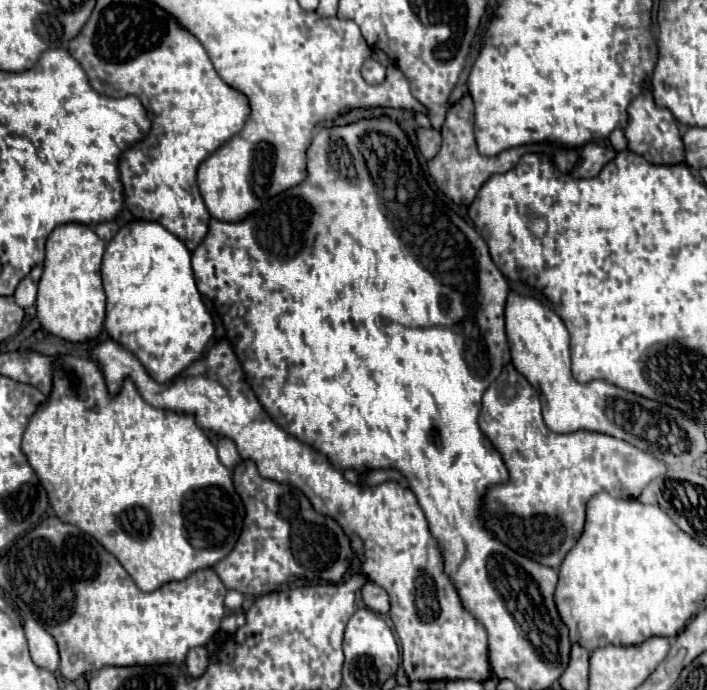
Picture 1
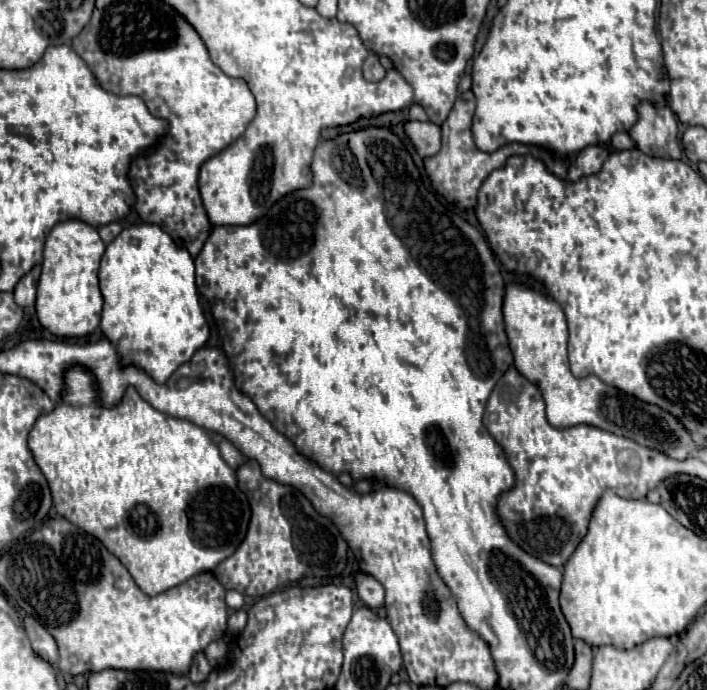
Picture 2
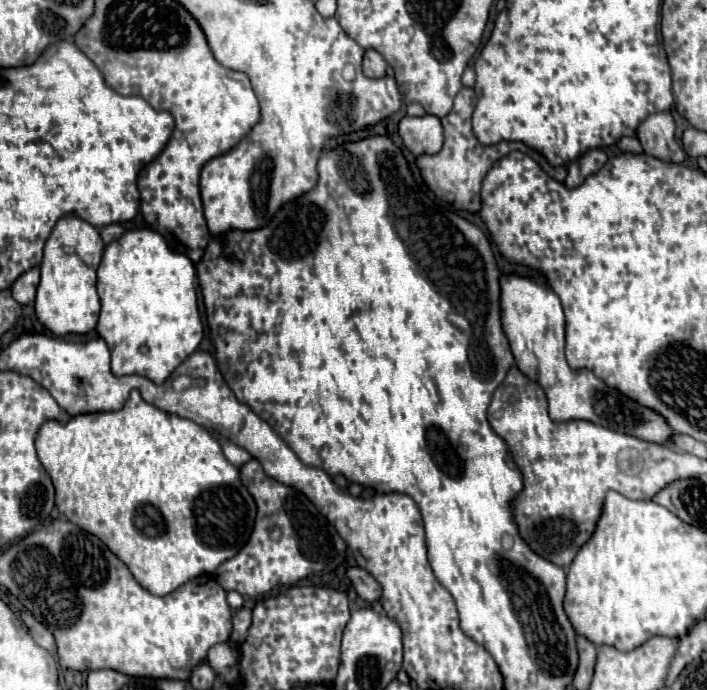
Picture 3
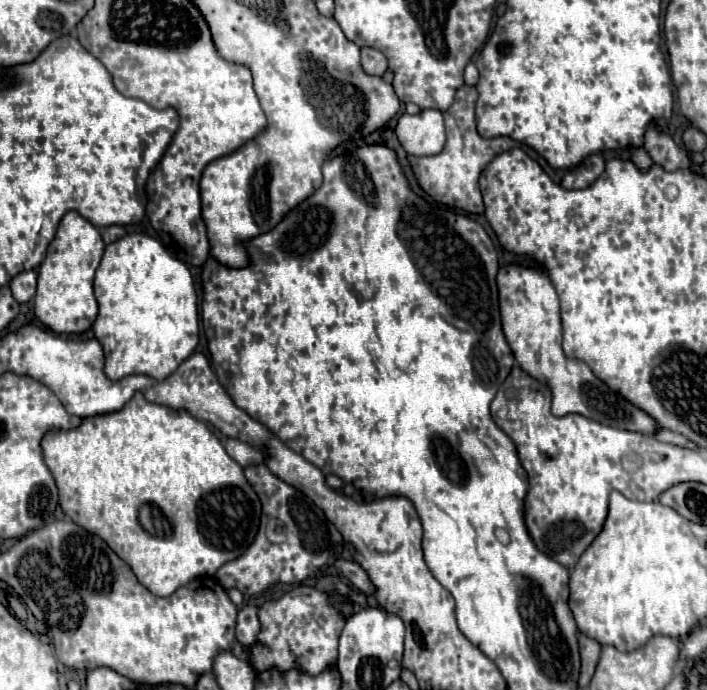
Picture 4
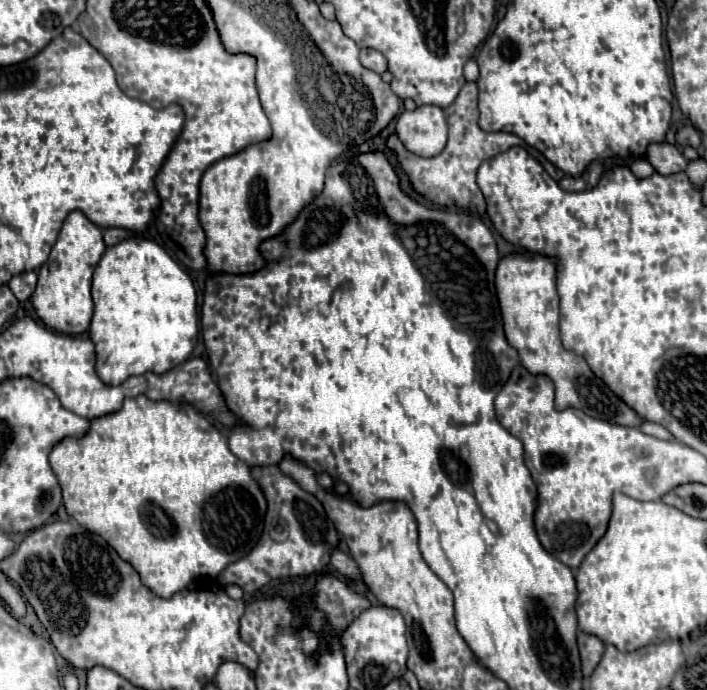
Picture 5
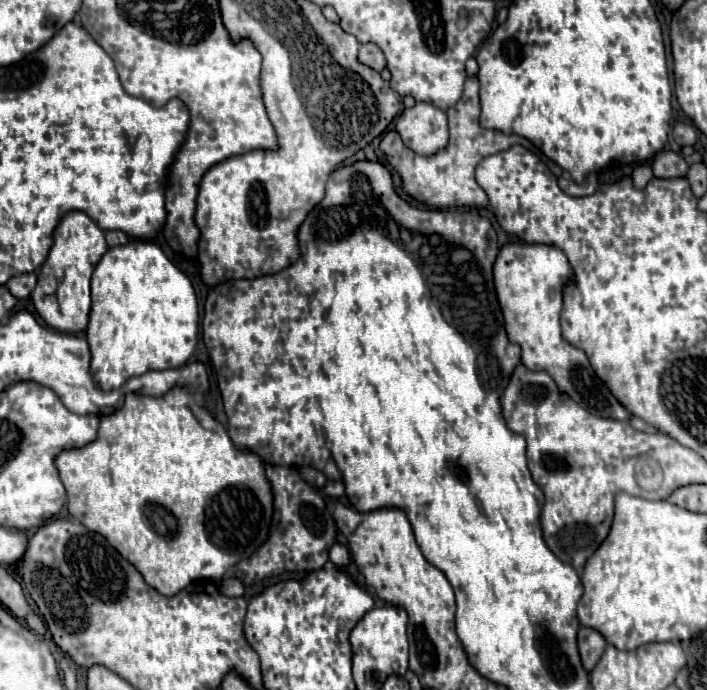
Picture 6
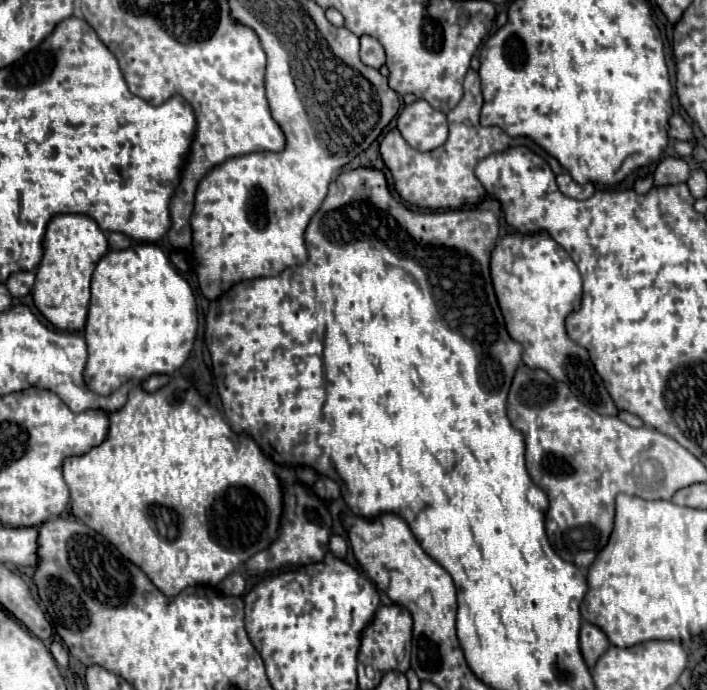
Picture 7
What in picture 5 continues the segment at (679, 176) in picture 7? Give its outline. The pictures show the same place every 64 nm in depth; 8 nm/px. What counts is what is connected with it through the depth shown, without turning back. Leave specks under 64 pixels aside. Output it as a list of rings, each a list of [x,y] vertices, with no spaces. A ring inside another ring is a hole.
[[[652,142],[652,144],[648,144],[646,158],[654,166],[654,170],[660,172],[660,174],[682,172],[688,166],[688,160],[682,156],[682,152],[676,146],[668,144],[668,142]]]

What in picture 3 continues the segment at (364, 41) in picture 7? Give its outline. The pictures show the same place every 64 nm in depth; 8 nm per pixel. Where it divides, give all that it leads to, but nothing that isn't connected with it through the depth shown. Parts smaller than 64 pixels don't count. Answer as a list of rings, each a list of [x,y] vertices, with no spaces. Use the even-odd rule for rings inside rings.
[[[366,50],[364,54],[364,76],[382,78],[386,74],[386,62],[376,50]]]

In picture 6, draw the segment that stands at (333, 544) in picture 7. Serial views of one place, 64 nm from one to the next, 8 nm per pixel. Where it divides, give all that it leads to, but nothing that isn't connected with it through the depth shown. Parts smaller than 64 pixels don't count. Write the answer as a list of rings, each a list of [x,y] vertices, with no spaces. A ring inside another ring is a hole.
[[[334,544],[334,546],[330,548],[330,560],[332,560],[332,564],[336,564],[338,568],[346,568],[346,566],[350,564],[350,554],[348,554],[348,550],[346,550],[344,546]]]

